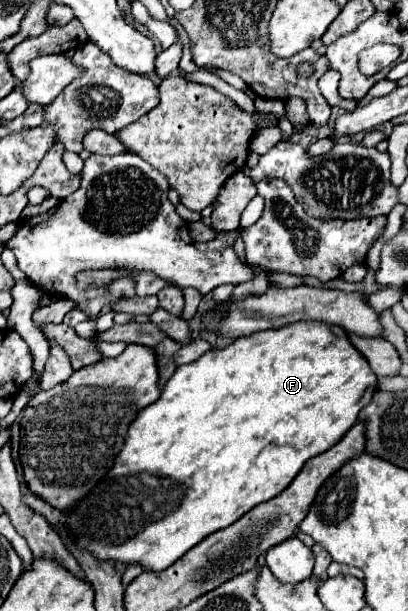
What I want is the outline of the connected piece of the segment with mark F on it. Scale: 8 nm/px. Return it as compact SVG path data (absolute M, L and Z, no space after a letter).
M297 322L285 328L279 328L279 330L255 332L251 336L237 338L223 350L213 348L205 352L199 360L179 366L175 374L167 380L165 388L161 390L161 398L149 404L147 408L143 408L133 418L127 430L127 436L125 436L125 444L121 452L117 454L113 468L105 474L105 478L99 480L95 488L89 490L85 498L81 498L81 502L77 502L71 510L63 512L67 534L75 538L77 548L91 552L93 558L99 562L111 560L111 562L121 562L121 564L139 564L143 570L161 572L169 568L175 560L179 560L195 544L199 544L203 538L213 534L215 530L227 528L229 524L239 520L245 512L249 512L253 506L281 494L309 458L327 452L331 446L335 446L343 438L343 434L357 422L359 412L369 404L375 388L377 388L377 376L369 370L369 364L365 362L365 358L349 342L349 336L343 330L335 334L331 326L321 324L321 322Z

